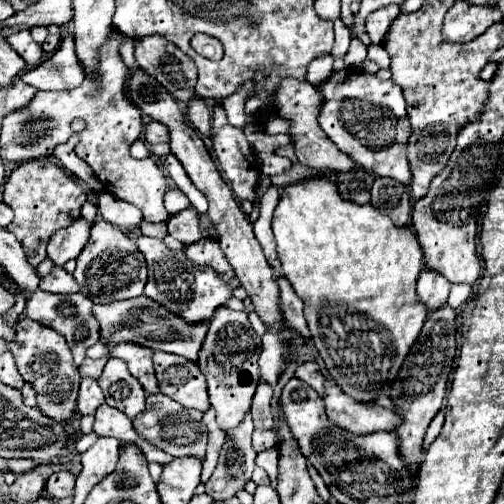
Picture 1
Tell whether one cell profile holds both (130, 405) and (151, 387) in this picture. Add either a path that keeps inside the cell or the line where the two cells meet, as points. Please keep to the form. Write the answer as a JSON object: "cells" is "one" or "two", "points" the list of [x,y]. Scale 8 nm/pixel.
{"cells":"two","points":[[109,357],[119,358],[123,359],[123,361],[126,361],[129,371],[139,380],[139,383],[143,385],[143,389],[145,389],[146,394]]}

